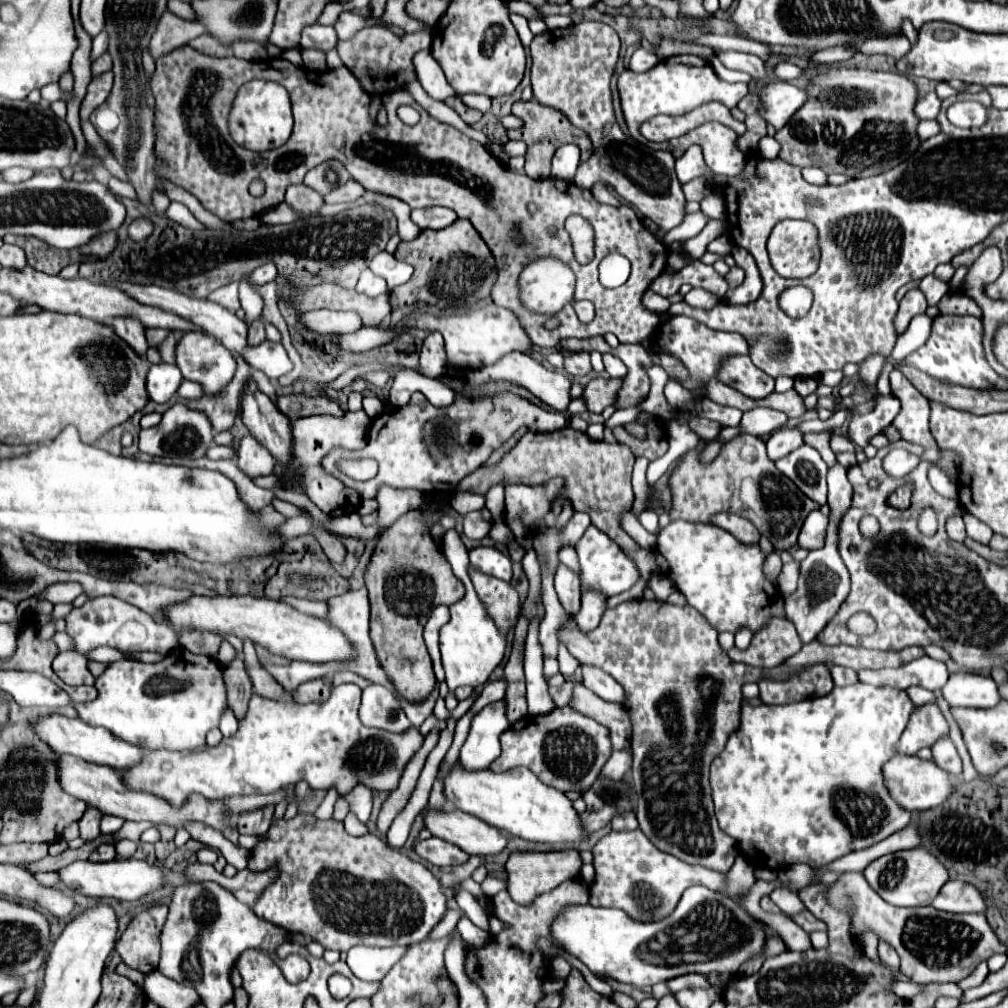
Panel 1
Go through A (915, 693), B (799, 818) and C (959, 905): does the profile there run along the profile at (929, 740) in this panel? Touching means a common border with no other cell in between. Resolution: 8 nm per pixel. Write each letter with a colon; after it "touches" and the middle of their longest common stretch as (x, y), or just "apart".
A: touches (925, 704)
B: touches (905, 729)
C: apart

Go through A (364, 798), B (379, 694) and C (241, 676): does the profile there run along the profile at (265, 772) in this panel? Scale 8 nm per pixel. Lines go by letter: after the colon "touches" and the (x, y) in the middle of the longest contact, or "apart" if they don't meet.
A: touches (363, 785)
B: touches (376, 727)
C: touches (247, 709)

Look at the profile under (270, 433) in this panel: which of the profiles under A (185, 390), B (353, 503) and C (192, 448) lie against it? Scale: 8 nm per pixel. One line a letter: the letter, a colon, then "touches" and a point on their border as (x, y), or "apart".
A: apart
B: touches (291, 444)
C: apart

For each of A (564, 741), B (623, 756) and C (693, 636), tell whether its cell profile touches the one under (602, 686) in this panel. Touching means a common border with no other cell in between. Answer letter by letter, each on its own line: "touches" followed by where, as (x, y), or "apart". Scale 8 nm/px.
A: apart
B: apart
C: touches (612, 678)

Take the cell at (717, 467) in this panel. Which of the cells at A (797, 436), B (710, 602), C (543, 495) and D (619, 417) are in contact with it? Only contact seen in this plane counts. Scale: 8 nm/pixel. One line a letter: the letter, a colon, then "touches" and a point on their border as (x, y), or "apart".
A: touches (766, 451)
B: touches (691, 521)
C: apart
D: apart

